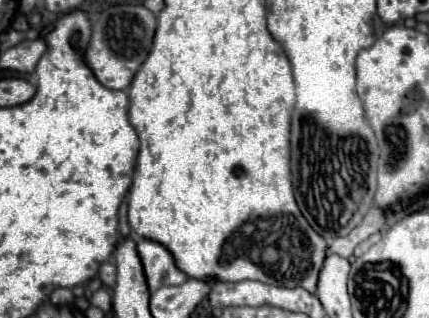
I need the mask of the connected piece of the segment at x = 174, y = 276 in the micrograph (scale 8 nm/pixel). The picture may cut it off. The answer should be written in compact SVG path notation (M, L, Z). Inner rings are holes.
M140 238L136 242L136 250L142 260L142 268L150 292L162 286L184 284L188 280L188 276L176 268L172 254L162 244L152 242L148 238Z

